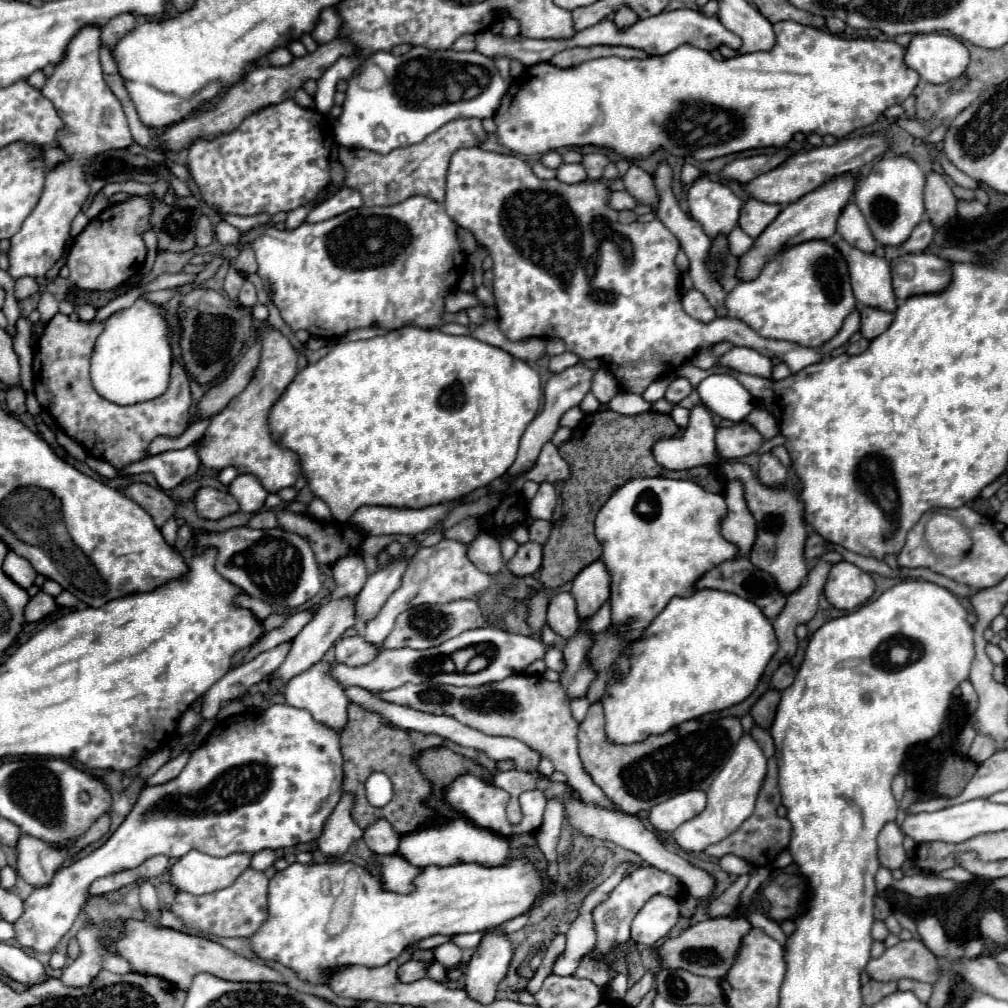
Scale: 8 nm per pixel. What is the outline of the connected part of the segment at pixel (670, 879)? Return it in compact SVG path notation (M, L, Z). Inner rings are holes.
M640 866L634 872L630 872L628 876L624 876L624 880L610 892L610 896L592 910L592 920L594 920L594 930L596 930L596 944L588 954L582 956L578 968L572 976L592 980L592 982L596 982L596 986L606 988L610 984L610 968L616 962L618 946L626 946L628 940L630 940L630 922L632 922L632 918L656 894L670 896L670 898L678 900L678 898L682 898L684 888L682 888L682 882L676 876L666 874L666 872L662 872L654 866Z

